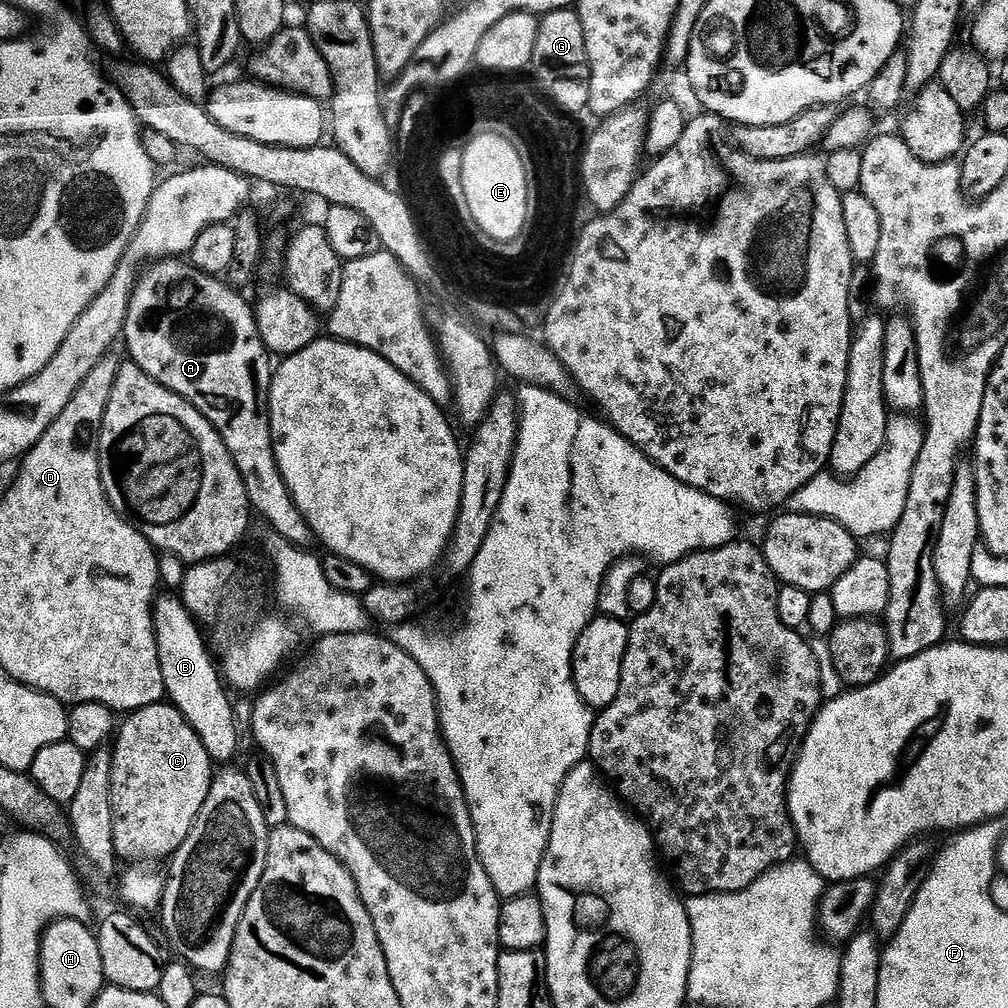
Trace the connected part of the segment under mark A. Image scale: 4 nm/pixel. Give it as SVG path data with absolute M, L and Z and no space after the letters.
M157 259L139 273L136 285L133 286L122 340L128 343L131 363L146 370L150 378L195 406L216 427L216 433L230 450L242 474L253 513L257 517L261 516L271 531L277 532L291 544L308 546L313 543L314 533L298 510L276 461L272 417L268 406L274 360L260 337L253 305L248 305L240 296L243 295L221 277L198 270L187 259Z

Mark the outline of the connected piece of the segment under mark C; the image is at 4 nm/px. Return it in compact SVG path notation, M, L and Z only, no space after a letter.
M161 702L125 715L112 748L114 846L121 861L164 860L186 842L206 794L214 761L196 731L171 703Z

